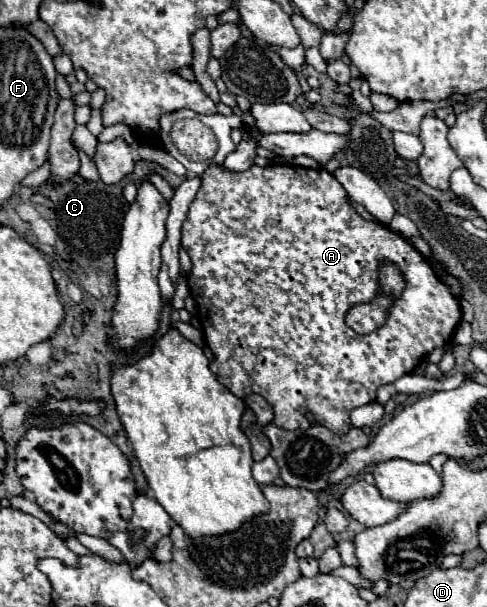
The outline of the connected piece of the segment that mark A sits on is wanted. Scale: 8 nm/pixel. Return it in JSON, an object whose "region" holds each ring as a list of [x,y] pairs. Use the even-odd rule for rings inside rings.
{"region":[[[213,164],[201,174],[201,180],[203,180],[203,184],[201,184],[195,200],[189,206],[187,220],[183,222],[181,248],[189,254],[191,264],[193,264],[191,272],[187,274],[187,284],[189,284],[191,298],[197,304],[205,342],[213,352],[213,362],[209,366],[211,366],[211,372],[219,378],[219,382],[223,386],[227,386],[235,396],[245,398],[247,394],[253,394],[253,392],[261,394],[273,408],[273,416],[275,416],[273,424],[275,426],[279,426],[283,430],[309,428],[311,422],[307,420],[307,412],[311,412],[313,422],[323,424],[325,428],[329,428],[335,434],[347,434],[351,428],[349,414],[353,408],[375,402],[379,386],[395,382],[397,378],[413,372],[427,358],[427,354],[433,348],[443,346],[447,340],[451,340],[453,330],[461,322],[461,308],[459,308],[457,298],[449,292],[449,288],[441,282],[441,278],[433,270],[433,264],[427,262],[427,258],[423,258],[407,238],[393,232],[389,226],[373,222],[373,220],[365,220],[363,216],[359,216],[353,210],[353,206],[347,204],[347,192],[343,192],[343,186],[325,168],[313,170],[313,168],[301,168],[301,166],[295,168],[295,166],[287,166],[287,164],[269,164],[265,168],[251,166],[247,172],[223,172],[223,168]],[[387,260],[389,260],[389,264],[395,264],[401,270],[401,274],[405,276],[405,290],[393,300],[389,316],[381,328],[377,328],[371,334],[357,334],[353,328],[349,328],[345,324],[345,314],[353,306],[373,302],[379,296],[379,268]]]}

